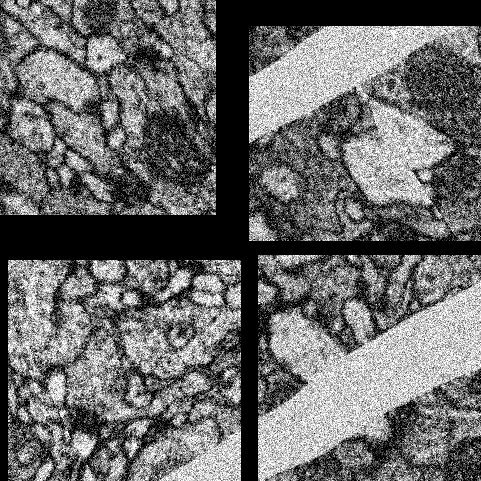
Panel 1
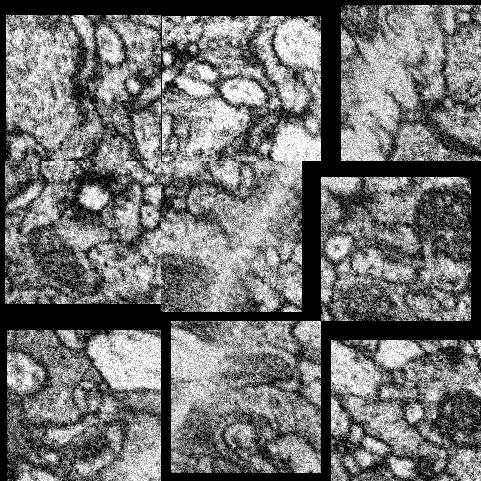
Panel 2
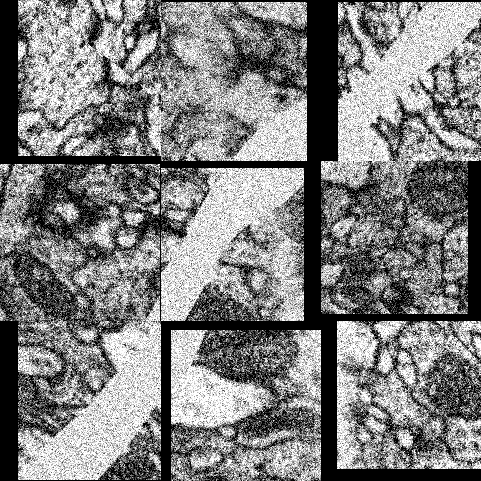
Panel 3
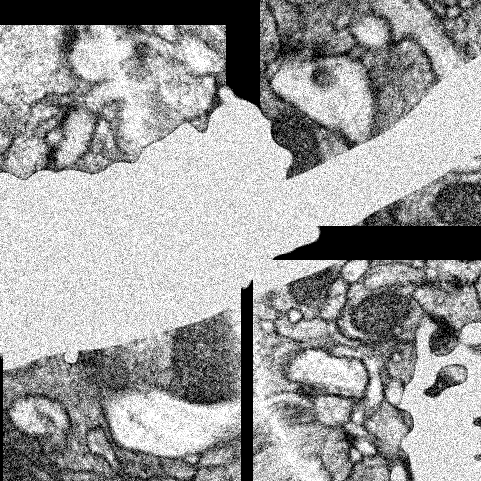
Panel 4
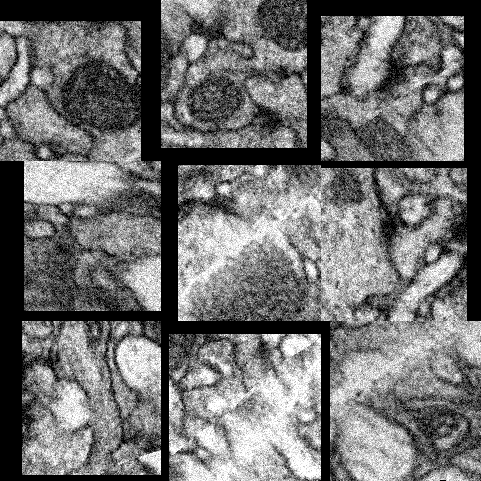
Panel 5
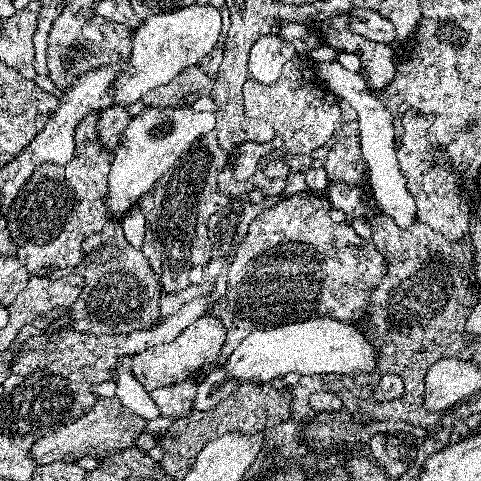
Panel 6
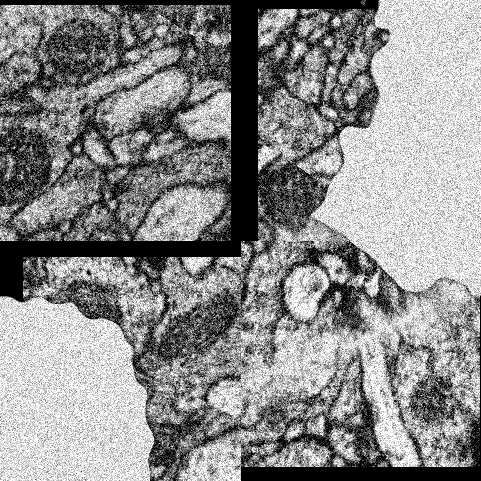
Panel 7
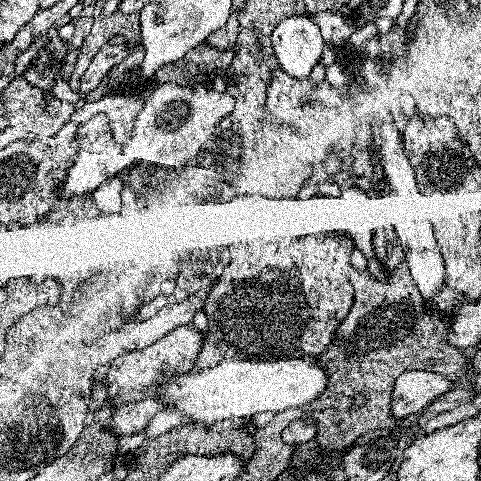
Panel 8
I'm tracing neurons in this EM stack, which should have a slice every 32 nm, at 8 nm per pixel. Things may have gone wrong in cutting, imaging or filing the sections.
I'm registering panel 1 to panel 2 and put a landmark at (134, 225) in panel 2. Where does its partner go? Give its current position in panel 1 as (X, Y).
(117, 461)

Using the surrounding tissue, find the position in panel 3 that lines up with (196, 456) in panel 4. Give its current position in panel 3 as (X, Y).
(235, 431)

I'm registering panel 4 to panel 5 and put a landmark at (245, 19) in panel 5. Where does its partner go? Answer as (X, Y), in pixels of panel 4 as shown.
(421, 205)

